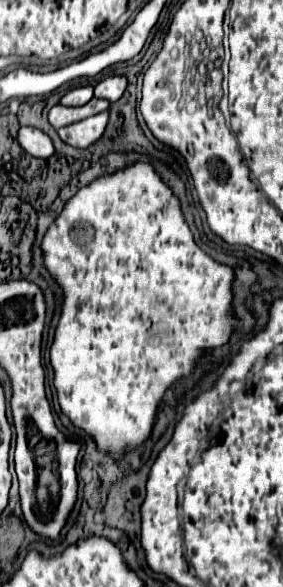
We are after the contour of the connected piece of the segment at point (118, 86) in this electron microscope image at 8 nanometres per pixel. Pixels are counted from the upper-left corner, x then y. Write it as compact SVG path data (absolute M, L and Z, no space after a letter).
M123 76L105 78L95 86L95 98L105 98L109 102L117 102L123 96L125 86L127 86L127 80Z

